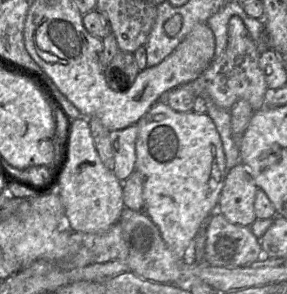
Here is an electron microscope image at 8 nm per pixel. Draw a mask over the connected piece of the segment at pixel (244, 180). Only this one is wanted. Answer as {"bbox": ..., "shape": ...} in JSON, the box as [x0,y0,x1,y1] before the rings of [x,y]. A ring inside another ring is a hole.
{"bbox":[218,163,257,227],"shape":[[[242,163],[226,173],[218,201],[218,212],[229,222],[250,227],[256,220],[254,201],[257,186],[252,175]]]}

